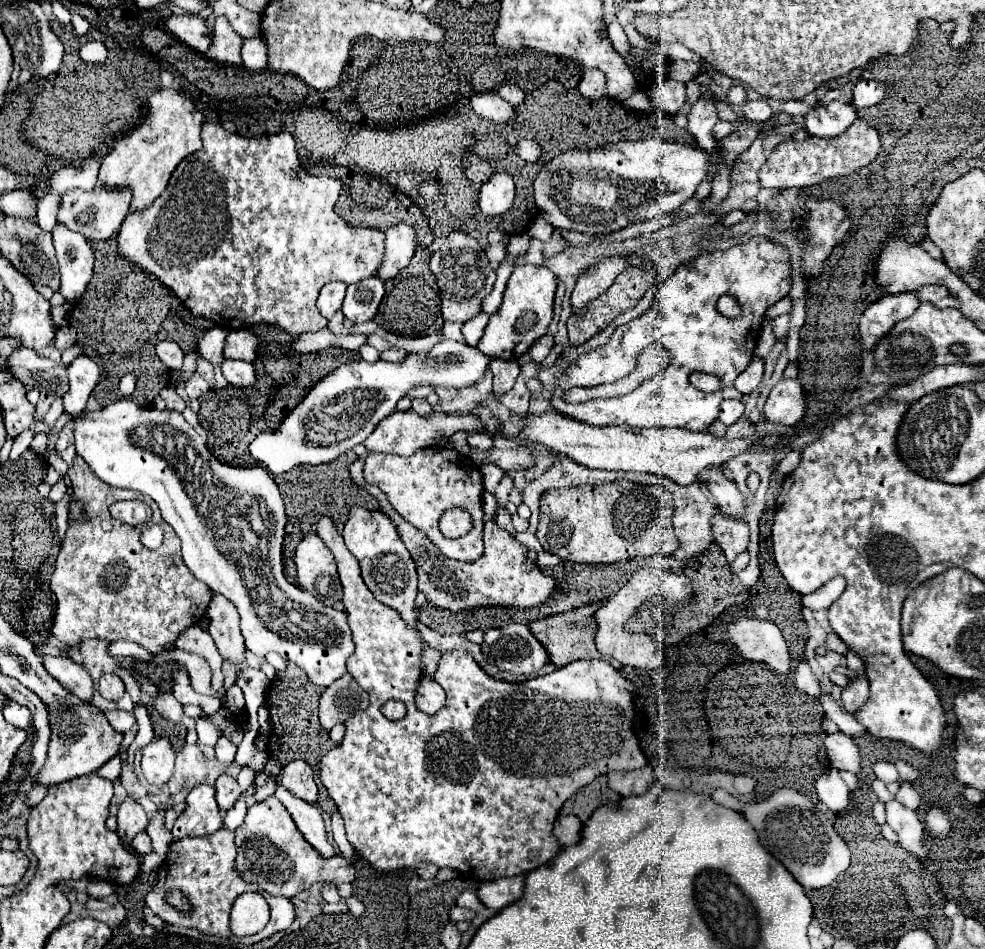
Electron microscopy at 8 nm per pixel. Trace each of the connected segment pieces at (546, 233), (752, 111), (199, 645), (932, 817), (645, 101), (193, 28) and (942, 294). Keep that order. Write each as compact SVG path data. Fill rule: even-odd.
M538 216L538 218L534 220L534 224L530 226L530 230L528 230L528 234L530 234L532 238L542 240L542 242L548 242L548 240L552 238L552 232L554 232L554 228L552 228L542 216Z
M756 100L756 102L746 102L744 104L744 116L754 120L754 122L766 122L772 116L772 110L766 100Z
M192 626L188 628L178 640L176 640L176 648L178 650L184 650L184 652L192 652L192 654L198 654L202 658L208 660L208 664L212 666L212 688L218 690L222 694L221 705L225 708L225 690L224 690L224 677L222 674L222 656L218 654L216 646L214 646L214 640L212 636L198 628L198 626Z
M932 806L926 810L926 830L930 832L930 836L948 836L950 826L952 826L952 822L948 818L946 808Z
M636 92L632 98L628 98L626 102L622 102L626 108L630 110L636 110L636 112L652 112L654 110L654 104L652 100L644 94L644 92Z
M180 14L180 16L170 16L166 20L166 28L186 46L194 48L196 52L206 52L210 46L210 36L204 20L194 14Z
M924 286L918 288L916 298L920 302L932 302L936 308L958 308L958 300L944 286Z

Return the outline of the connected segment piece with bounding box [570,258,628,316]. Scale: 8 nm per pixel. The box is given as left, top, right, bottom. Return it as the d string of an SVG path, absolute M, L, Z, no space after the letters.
M604 258L598 266L590 268L578 278L578 284L574 288L574 296L570 298L572 302L572 312L576 316L584 316L586 304L600 296L604 290L610 288L614 278L624 270L626 260L624 258Z

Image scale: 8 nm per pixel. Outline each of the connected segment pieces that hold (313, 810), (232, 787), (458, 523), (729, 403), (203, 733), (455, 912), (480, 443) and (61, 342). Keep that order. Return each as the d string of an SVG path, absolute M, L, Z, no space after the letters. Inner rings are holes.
M276 784L276 792L274 796L286 806L286 810L290 812L292 820L296 822L298 830L304 834L304 838L322 854L322 856L332 856L334 848L326 838L326 828L324 828L324 820L322 820L322 812L318 806L296 798L290 790L286 790L282 784Z
M222 774L216 780L216 802L218 802L220 810L228 812L236 804L238 798L240 798L240 786L238 786L238 782L232 776Z
M452 508L452 510L444 512L444 516L440 518L440 532L446 538L460 538L470 528L472 528L472 520L470 520L470 514L466 510Z
M724 400L720 404L718 420L724 422L726 426L730 426L730 424L734 424L742 416L742 412L744 412L744 402L740 402L740 400Z
M198 718L196 720L196 732L198 732L200 744L204 744L204 746L216 746L216 742L220 738L218 730L206 718Z
M454 906L452 910L450 910L450 920L454 920L454 922L462 922L462 920L472 920L476 914L474 914L474 910L468 910L468 908L460 908L460 906Z
M490 432L474 434L472 440L470 440L470 446L480 448L480 450L490 450L490 448L492 448L492 434L490 434Z
M62 326L56 334L56 340L54 340L54 346L64 352L68 346L74 346L76 344L76 330L72 326Z

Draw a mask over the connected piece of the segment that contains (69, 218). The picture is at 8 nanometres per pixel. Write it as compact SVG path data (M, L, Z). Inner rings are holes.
M98 186L90 192L74 190L60 198L60 208L58 208L56 220L58 220L58 224L64 224L66 228L80 232L86 240L106 240L124 222L124 218L128 214L130 198L132 196L128 190L108 190L108 188L98 188Z

